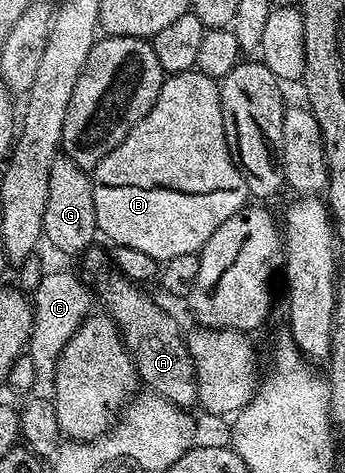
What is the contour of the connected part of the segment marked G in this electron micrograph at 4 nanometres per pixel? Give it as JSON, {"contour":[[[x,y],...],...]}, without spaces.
{"contour":[[[58,155],[51,159],[49,191],[45,205],[43,234],[59,251],[67,255],[82,254],[92,246],[97,235],[92,178],[70,158]]]}

